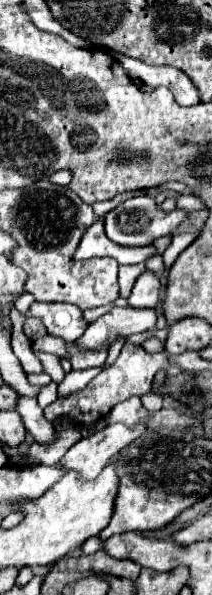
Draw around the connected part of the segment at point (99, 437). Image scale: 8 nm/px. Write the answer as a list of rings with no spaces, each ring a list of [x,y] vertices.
[[[123,422],[107,424],[103,430],[97,430],[93,436],[81,438],[75,446],[71,446],[69,452],[61,458],[61,466],[67,470],[79,470],[85,480],[91,480],[111,458],[139,440],[143,432],[147,432],[145,422],[135,426],[127,426]]]

